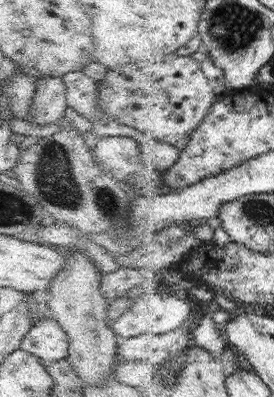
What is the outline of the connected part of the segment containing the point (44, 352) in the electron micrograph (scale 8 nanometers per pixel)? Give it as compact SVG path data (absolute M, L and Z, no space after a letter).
M49 314L25 334L19 348L36 355L46 366L62 363L68 357L68 335L61 329L59 322Z

